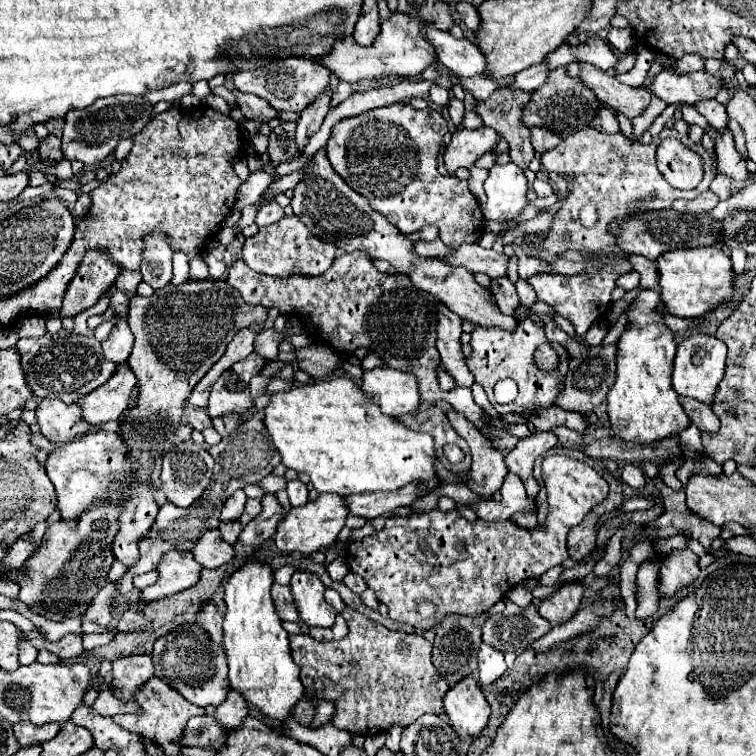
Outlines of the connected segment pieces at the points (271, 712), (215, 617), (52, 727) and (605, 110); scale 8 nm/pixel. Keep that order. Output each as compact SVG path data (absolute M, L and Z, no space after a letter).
M260 559L246 561L240 569L236 569L224 583L224 601L226 601L226 615L224 615L224 649L228 657L228 681L230 687L254 707L258 707L266 717L272 729L280 729L286 715L292 711L298 699L302 699L304 687L300 683L300 667L290 657L290 641L288 633L282 627L282 619L276 615L276 607L272 601L272 585L274 585L274 569L270 563Z
M212 601L204 603L202 611L196 617L196 623L210 635L210 639L218 647L222 647L222 615L220 615L220 611L216 609L216 605Z
M22 721L22 723L14 725L14 735L16 735L16 739L22 747L28 747L28 745L34 745L34 743L40 743L40 741L48 741L48 739L56 737L58 731L60 731L58 723L32 725L28 721Z
M608 105L602 107L596 115L596 119L592 121L592 127L598 129L600 133L606 133L606 135L612 135L612 133L618 133L618 121L614 117L614 109L610 109Z

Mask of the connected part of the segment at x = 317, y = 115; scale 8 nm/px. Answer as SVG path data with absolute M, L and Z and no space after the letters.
M324 89L324 93L312 103L312 107L304 109L304 113L298 119L298 127L296 127L296 143L298 143L298 151L304 151L308 139L320 129L324 117L330 111L330 89Z

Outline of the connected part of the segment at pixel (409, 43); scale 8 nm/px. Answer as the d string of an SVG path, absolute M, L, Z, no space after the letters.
M394 11L386 21L382 21L382 31L376 37L374 45L362 47L352 39L352 35L348 35L344 39L338 39L330 53L326 53L322 57L316 57L314 61L324 65L338 79L348 81L348 83L356 83L356 81L362 81L362 79L382 79L382 77L388 77L388 75L416 77L426 67L430 67L438 61L438 55L436 55L434 47L422 35L422 29L428 27L428 25L432 25L432 23L428 23L420 17L412 17L412 15Z

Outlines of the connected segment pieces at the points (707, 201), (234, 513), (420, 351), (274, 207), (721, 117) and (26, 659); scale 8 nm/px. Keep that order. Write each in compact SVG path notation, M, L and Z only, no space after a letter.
M706 191L702 195L698 195L696 199L692 201L674 201L672 203L672 209L676 213L700 213L700 211L710 211L714 209L718 203L718 197L712 193L712 191Z
M240 489L240 491L236 491L226 501L226 505L222 509L222 515L220 515L222 521L234 521L234 519L238 519L244 513L244 503L246 503L246 493Z
M354 251L334 259L332 267L320 277L270 277L252 271L242 259L228 267L226 281L240 291L248 305L276 307L292 319L300 319L312 341L328 345L330 349L352 357L360 347L372 349L380 355L388 367L412 373L418 379L422 401L444 399L458 413L470 419L488 439L492 435L492 421L484 415L472 399L470 387L456 387L444 393L438 387L436 369L440 365L440 353L436 349L436 305L438 301L416 289L408 275L404 273L380 273L372 257L364 251Z
M268 203L268 205L264 205L260 211L258 211L258 215L256 215L256 225L258 227L266 227L266 225L272 225L272 223L276 223L276 221L280 221L284 217L284 209L278 205L278 203Z
M716 99L712 101L700 101L694 105L694 109L706 117L706 121L716 129L724 129L726 127L726 121L728 121L728 113L726 113L726 107L720 105Z
M22 641L18 645L18 657L20 657L20 665L30 665L36 661L36 655L38 651L28 643L28 641Z

